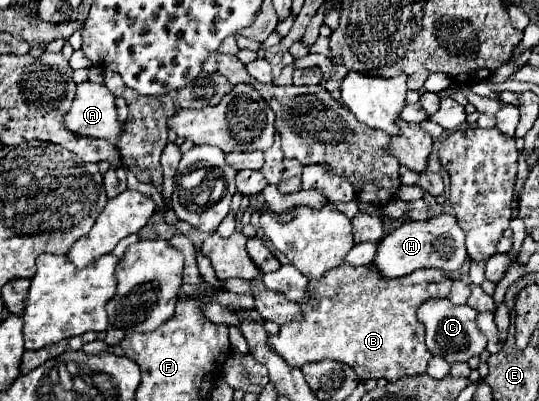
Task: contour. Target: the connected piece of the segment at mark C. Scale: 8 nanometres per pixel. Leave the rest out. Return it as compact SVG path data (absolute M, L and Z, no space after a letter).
M433 298L419 306L417 316L421 318L421 324L425 326L425 330L427 332L431 330L431 336L427 336L427 340L425 340L427 348L435 356L445 358L449 364L451 362L467 362L471 356L479 356L485 350L487 340L475 326L477 310L473 310L471 306L457 306L457 304L449 302L447 298Z

